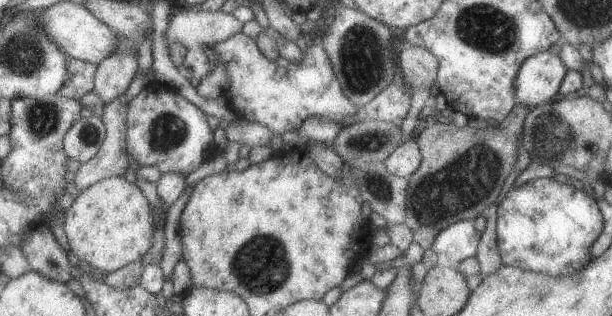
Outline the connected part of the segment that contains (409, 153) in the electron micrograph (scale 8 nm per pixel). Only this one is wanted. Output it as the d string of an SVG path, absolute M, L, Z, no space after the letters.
M407 138L395 152L383 160L387 171L394 176L408 179L421 165L422 155L415 139Z

